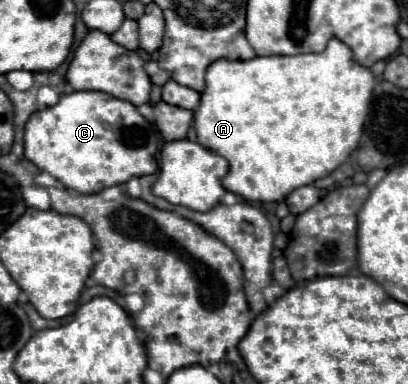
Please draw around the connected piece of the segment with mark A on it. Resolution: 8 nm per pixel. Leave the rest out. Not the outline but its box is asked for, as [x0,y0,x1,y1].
[194,37,376,201]

